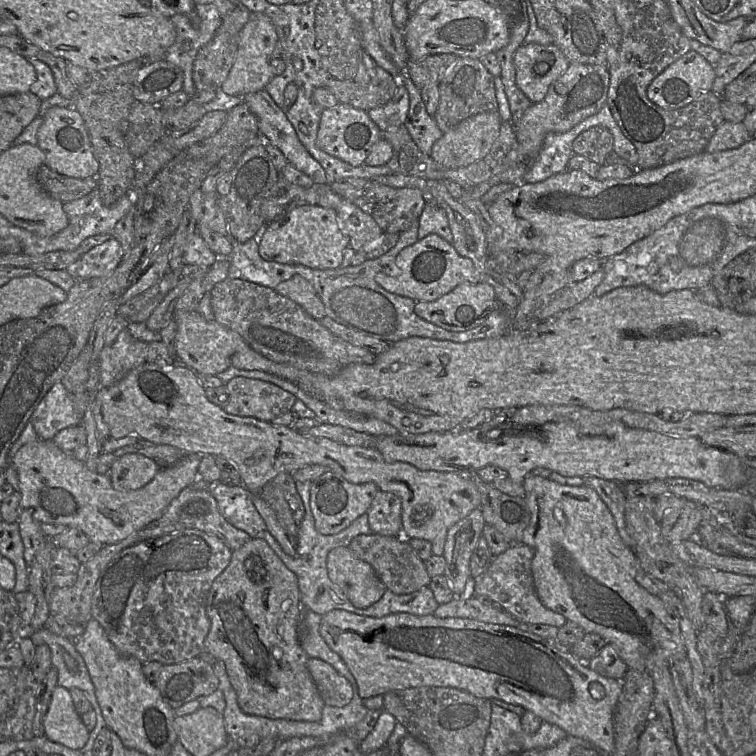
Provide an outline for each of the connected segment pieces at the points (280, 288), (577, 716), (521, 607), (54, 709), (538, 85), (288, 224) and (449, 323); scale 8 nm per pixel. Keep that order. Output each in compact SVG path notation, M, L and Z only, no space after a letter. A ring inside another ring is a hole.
M294 275L292 278L279 283L274 290L294 301L312 318L320 320L326 316L323 302L314 287L305 278Z
M334 609L322 615L320 634L327 645L343 659L349 668L356 680L358 693L362 700L377 695L384 695L389 691L398 689L420 686L453 687L466 691L479 698L501 699L509 704L521 706L533 712L543 721L558 726L568 735L586 739L610 754L613 754L615 750L614 714L622 694L621 681L601 676L597 672L591 670L586 662L581 661L571 652L571 649L570 651L561 651L555 643L557 639L546 639L515 626L484 623L467 618L438 618L434 614L418 616L405 612L376 618L358 615L342 609Z
M512 544L505 552L494 557L490 566L481 577L472 580L469 590L465 596L457 597L477 596L481 599L489 600L503 610L507 611L518 621L528 625L546 624L558 628L562 627L567 622L567 619L563 615L545 607L536 594L531 568L533 557L534 550L531 547L524 544Z
M56 686L43 719L44 736L71 749L82 748L90 731L75 710L69 689Z
M523 43L516 50L513 63L518 88L534 104L545 98L549 87L571 62L554 43Z
M298 205L269 222L258 238L259 254L266 261L300 264L312 269L336 269L342 264L348 238L342 233L337 211L318 205Z
M463 282L451 292L431 302L416 302L415 314L421 319L453 332L471 330L481 324L497 307L494 288L486 282Z

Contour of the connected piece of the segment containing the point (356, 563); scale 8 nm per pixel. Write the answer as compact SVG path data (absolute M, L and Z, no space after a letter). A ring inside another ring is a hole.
M348 547L332 549L327 556L329 579L356 608L376 603L387 590L372 566L357 558Z

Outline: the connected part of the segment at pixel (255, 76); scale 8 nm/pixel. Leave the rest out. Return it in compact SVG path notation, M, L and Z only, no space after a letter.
M251 12L248 22L239 33L238 47L233 65L221 90L232 96L242 96L265 89L275 76L270 66L271 54L278 42L276 28L271 19L263 13Z

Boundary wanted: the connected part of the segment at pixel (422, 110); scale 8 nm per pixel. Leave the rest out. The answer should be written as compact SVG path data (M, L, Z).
M401 73L398 83L407 89L410 100L408 118L404 125L418 149L430 155L434 143L443 132L437 126L434 116L427 113L421 90L404 73Z

